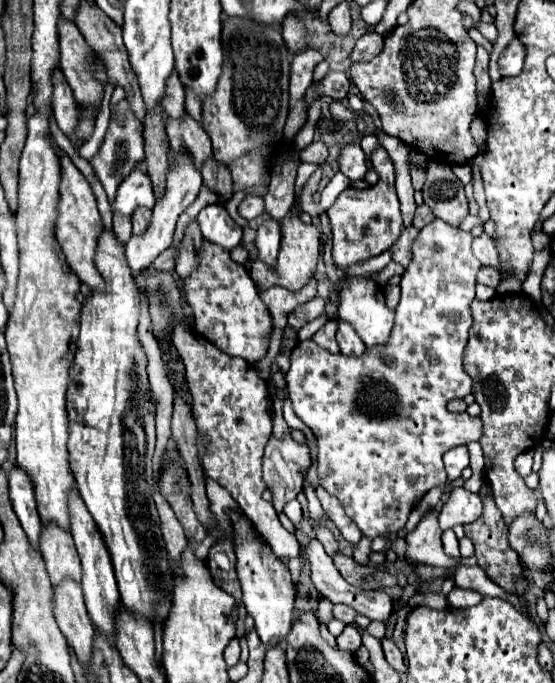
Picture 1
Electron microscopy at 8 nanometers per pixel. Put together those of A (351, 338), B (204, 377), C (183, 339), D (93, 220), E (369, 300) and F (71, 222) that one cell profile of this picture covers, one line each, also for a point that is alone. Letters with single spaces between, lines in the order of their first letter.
A
B C
D F
E

